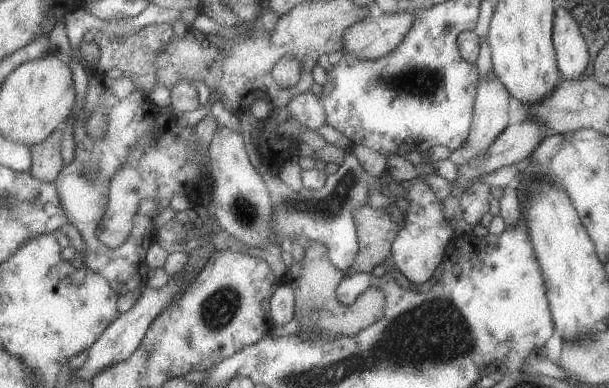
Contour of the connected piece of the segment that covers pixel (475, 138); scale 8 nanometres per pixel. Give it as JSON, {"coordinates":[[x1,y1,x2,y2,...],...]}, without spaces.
{"coordinates":[[492,70,486,76,478,76,470,132,466,140,456,150,450,151,448,159,458,167,458,164,462,166,468,160,478,158,480,152,486,152,486,148,492,144,496,135,508,126,508,104,510,104,510,94,502,86,500,80,494,76]]}

